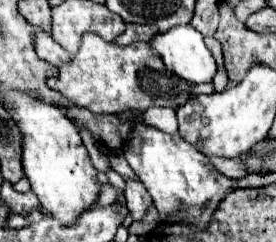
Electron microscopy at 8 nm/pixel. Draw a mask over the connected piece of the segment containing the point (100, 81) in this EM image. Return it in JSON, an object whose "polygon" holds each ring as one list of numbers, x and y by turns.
{"polygon":[[94,32,82,34,78,54,68,64,62,64,58,74,48,78,46,84,72,104,88,108,94,114,118,114,122,110,146,110,150,106,178,108,190,98,192,90,192,84,180,82,176,74,168,74,160,56,152,54,148,42,116,46]]}

